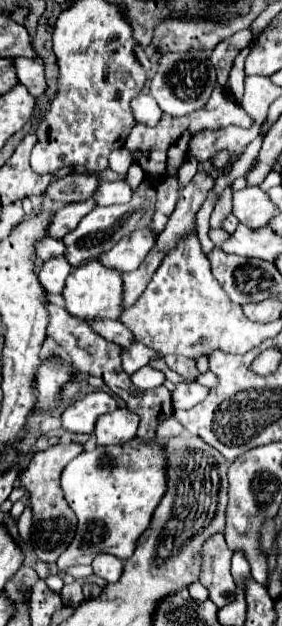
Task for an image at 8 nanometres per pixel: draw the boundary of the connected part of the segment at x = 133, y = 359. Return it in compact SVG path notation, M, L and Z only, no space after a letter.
M136 340L122 348L122 368L128 372L128 374L134 374L138 368L146 366L154 356L158 356L158 352L150 352L144 344L138 344Z

